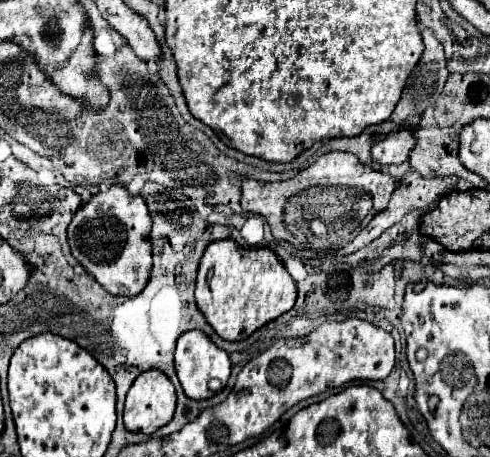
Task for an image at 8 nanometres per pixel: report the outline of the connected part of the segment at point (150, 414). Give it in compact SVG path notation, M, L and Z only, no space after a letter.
M158 369L140 373L126 395L124 425L132 433L152 435L164 427L176 409L172 381Z

